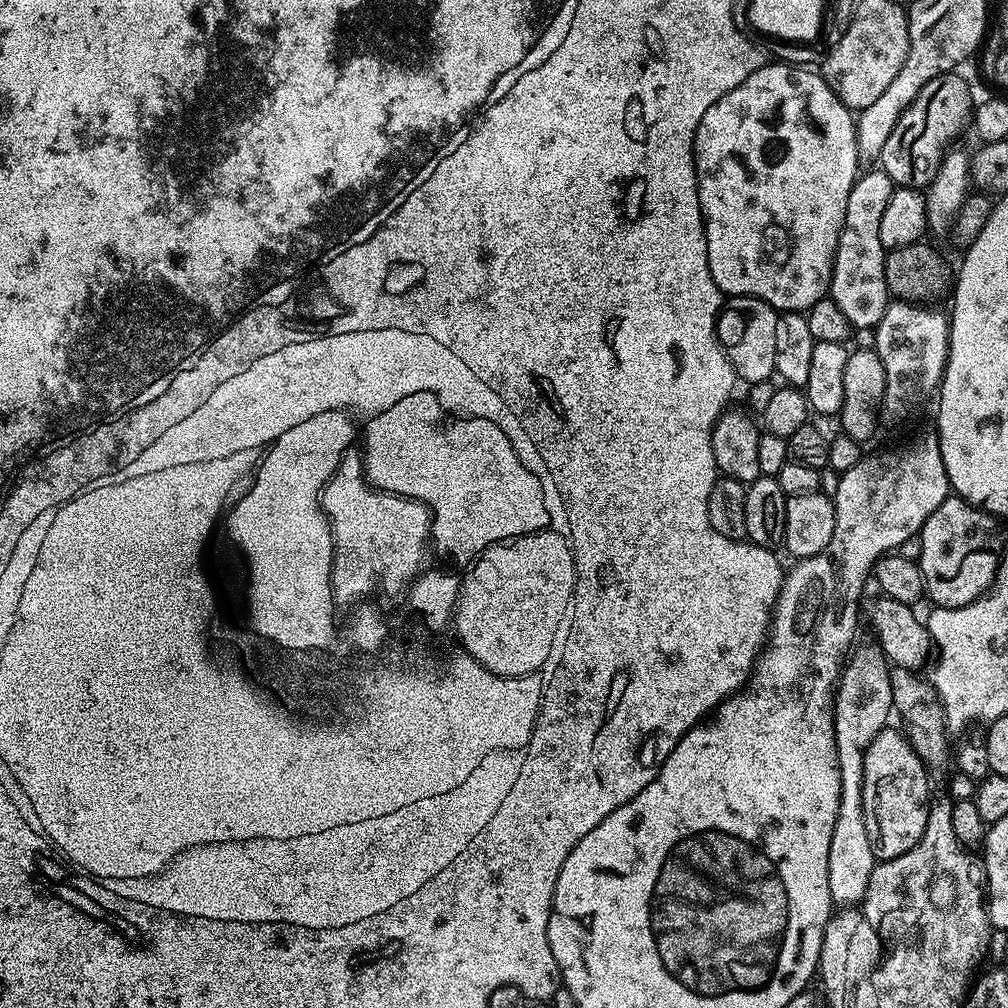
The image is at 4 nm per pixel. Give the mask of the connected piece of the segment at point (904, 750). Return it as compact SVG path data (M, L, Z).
M889 726L870 742L862 766L862 806L870 850L874 850L877 861L893 860L906 854L906 850L922 838L930 807L927 771L929 769L912 749L903 731Z

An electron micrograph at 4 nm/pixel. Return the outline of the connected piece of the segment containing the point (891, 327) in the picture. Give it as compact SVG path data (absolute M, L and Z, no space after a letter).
M893 299L889 303L888 309L882 314L880 321L876 323L874 329L874 335L876 335L876 341L874 341L874 347L878 358L882 358L882 370L886 370L886 386L884 387L884 393L880 399L880 407L878 409L878 420L881 425L889 424L890 427L896 428L899 424L904 424L928 399L937 395L940 382L944 379L944 367L948 364L948 329L950 327L950 320L947 315L944 316L936 308L928 308L932 306L925 306L920 302L909 302L907 300Z

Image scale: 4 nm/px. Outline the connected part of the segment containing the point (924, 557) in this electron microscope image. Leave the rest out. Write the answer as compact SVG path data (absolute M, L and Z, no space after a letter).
M950 494L926 518L926 522L920 528L918 541L920 540L920 556L918 563L920 574L924 579L924 596L932 599L937 609L947 610L949 608L961 608L984 595L992 586L992 579L996 577L996 565L998 563L998 547L996 548L996 535L1000 528L997 517L991 516L989 512L983 512L972 504L967 504L962 497Z

